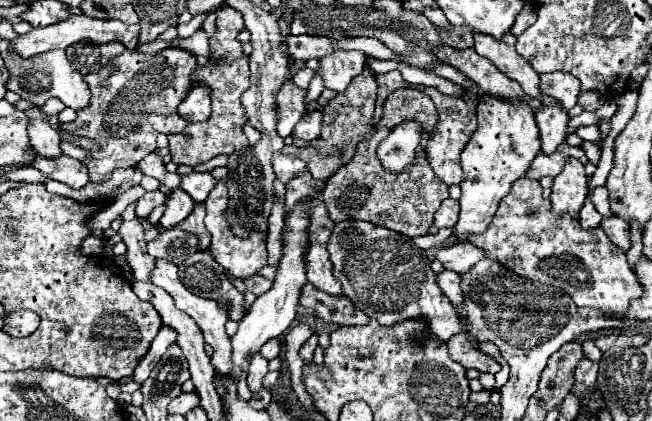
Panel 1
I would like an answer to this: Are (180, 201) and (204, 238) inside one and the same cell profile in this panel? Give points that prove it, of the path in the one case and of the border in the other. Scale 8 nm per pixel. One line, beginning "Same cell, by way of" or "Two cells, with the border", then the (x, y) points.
Two cells, with the border (170, 230), (171, 227), (183, 222), (183, 219), (187, 219), (191, 215), (195, 210), (196, 203)

